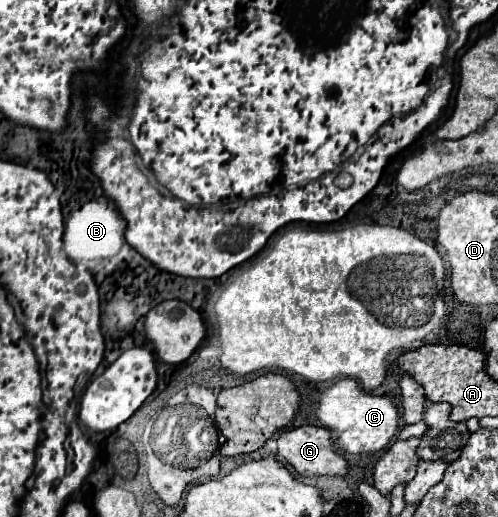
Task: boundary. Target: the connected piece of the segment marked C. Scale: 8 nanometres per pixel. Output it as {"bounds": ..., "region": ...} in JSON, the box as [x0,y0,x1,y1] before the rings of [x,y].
{"bounds":[316,378,400,454],"region":[[[340,378],[320,394],[316,418],[324,428],[330,430],[338,450],[346,454],[372,454],[388,448],[400,428],[398,410],[392,400],[386,396],[364,394],[360,384],[352,378]]]}

